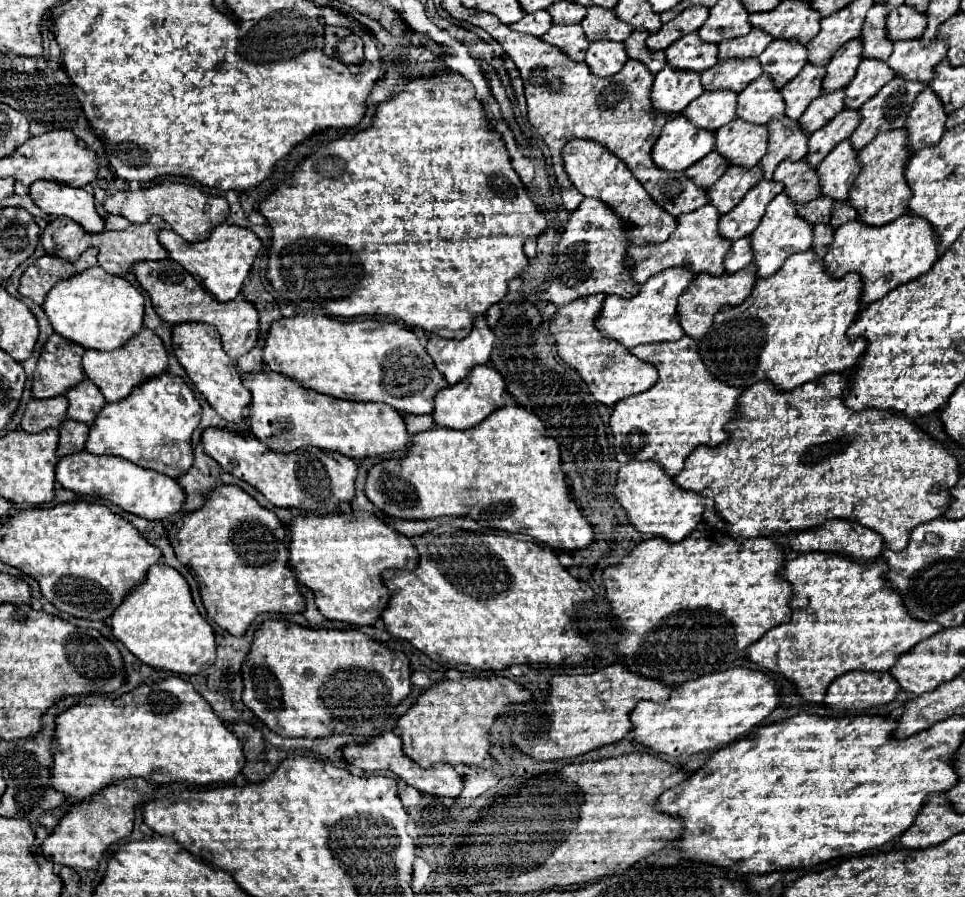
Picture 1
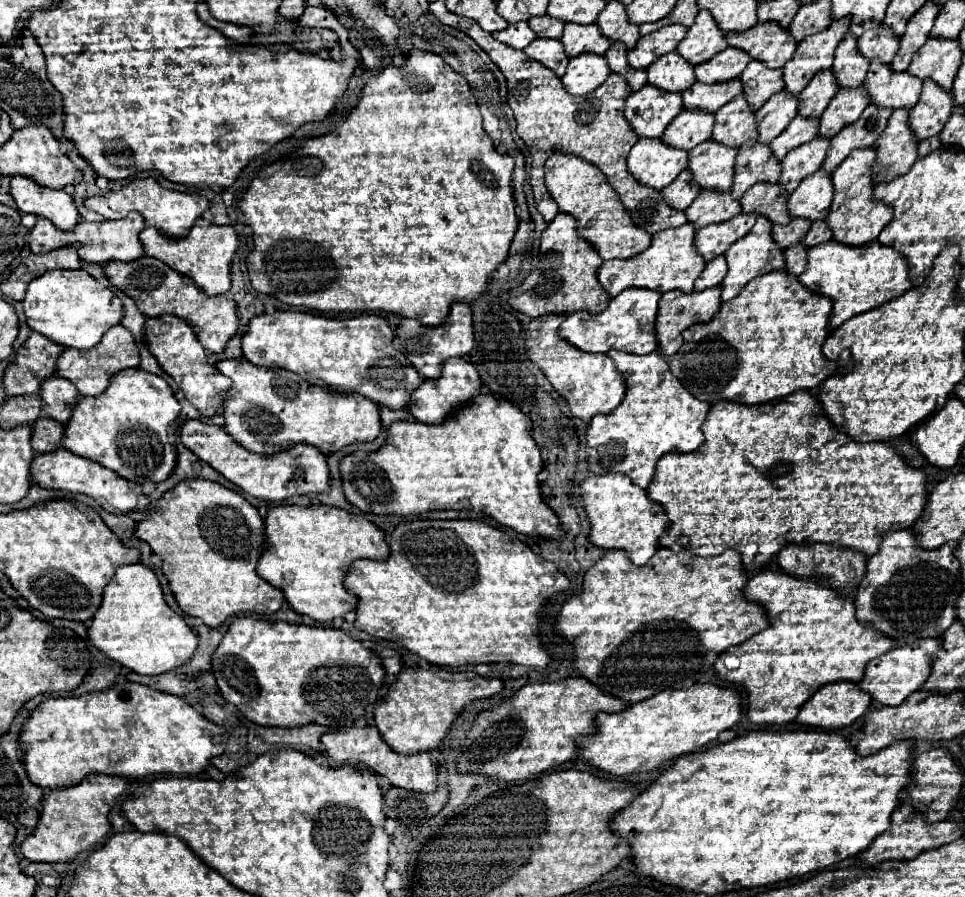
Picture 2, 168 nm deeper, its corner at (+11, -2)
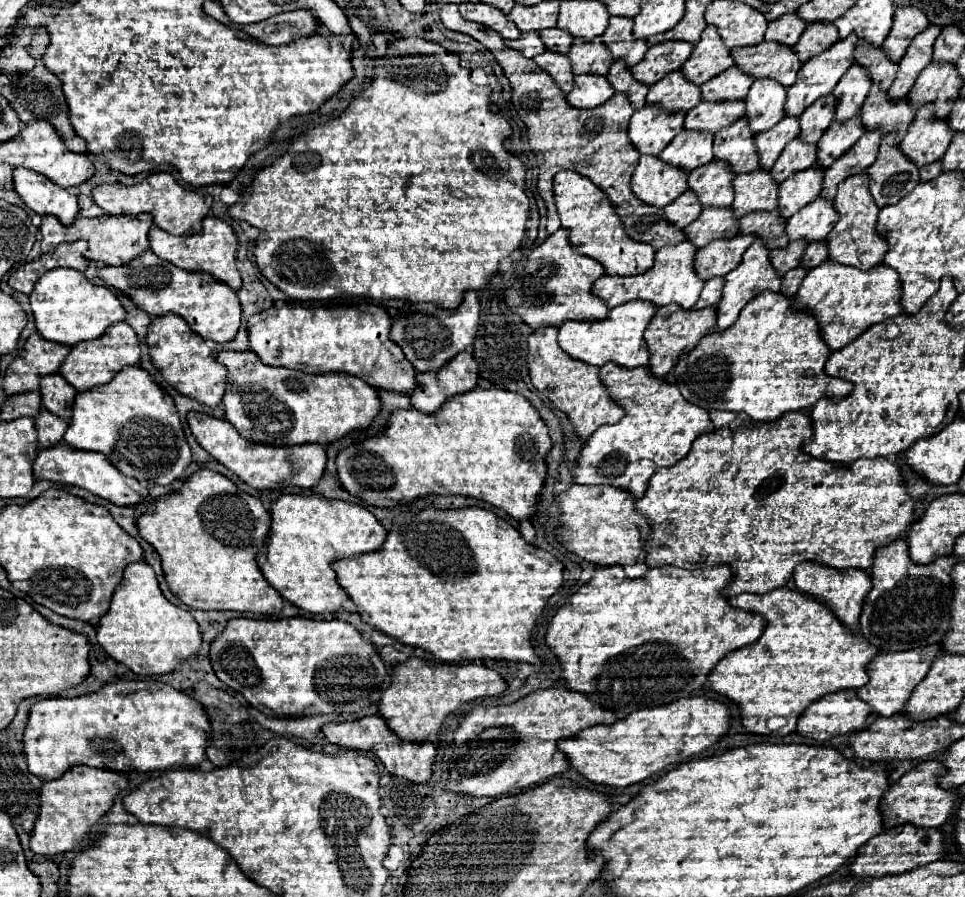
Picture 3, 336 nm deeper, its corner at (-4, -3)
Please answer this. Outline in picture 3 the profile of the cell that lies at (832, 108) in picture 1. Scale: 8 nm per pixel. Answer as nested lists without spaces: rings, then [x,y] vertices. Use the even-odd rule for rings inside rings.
[[[795,137],[791,143],[787,143],[783,153],[775,161],[771,173],[775,175],[775,181],[781,183],[787,177],[791,177],[795,171],[811,167],[815,161],[817,161],[817,145],[805,143],[803,139]]]

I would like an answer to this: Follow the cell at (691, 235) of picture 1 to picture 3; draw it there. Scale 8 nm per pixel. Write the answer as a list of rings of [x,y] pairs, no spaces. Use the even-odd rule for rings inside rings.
[[[687,239],[679,245],[661,247],[655,255],[655,265],[649,271],[645,271],[641,275],[601,275],[595,281],[593,291],[601,299],[605,299],[605,303],[609,307],[617,307],[617,305],[623,305],[633,299],[643,299],[643,301],[657,303],[659,307],[677,303],[683,309],[691,309],[697,303],[699,293],[705,285],[705,281],[699,277],[699,273],[695,271],[695,265],[693,265],[695,253],[697,253],[697,247]]]

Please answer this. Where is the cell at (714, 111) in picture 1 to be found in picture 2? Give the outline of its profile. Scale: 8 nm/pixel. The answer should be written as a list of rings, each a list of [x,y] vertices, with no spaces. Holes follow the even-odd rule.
[[[682,110],[660,136],[668,146],[676,146],[678,150],[692,150],[700,142],[710,140],[714,126],[714,114],[700,110]]]

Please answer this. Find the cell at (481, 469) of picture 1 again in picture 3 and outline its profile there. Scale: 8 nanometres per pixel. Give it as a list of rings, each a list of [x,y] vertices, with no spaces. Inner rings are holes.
[[[477,387],[473,391],[467,391],[463,395],[457,395],[455,399],[447,401],[439,413],[431,413],[431,415],[425,415],[425,413],[419,413],[417,409],[407,409],[407,411],[395,411],[391,417],[389,417],[389,423],[387,423],[387,429],[377,435],[377,437],[369,437],[365,439],[363,443],[359,445],[353,445],[349,449],[343,449],[337,457],[337,471],[339,471],[339,479],[341,479],[341,485],[357,499],[361,499],[363,503],[367,505],[373,505],[373,507],[385,507],[385,509],[393,509],[393,507],[401,507],[401,505],[409,505],[411,501],[415,499],[421,499],[421,497],[427,497],[427,495],[465,495],[465,497],[473,497],[473,499],[479,499],[479,501],[485,501],[489,505],[495,505],[499,509],[503,509],[509,517],[513,517],[515,521],[521,521],[521,519],[529,519],[535,515],[537,511],[537,497],[541,493],[541,487],[543,487],[543,481],[545,481],[545,475],[547,475],[547,463],[545,463],[545,457],[547,453],[551,451],[551,437],[549,437],[549,431],[547,431],[547,425],[545,421],[539,417],[537,409],[521,395],[517,393],[511,393],[511,391],[505,391],[505,389],[499,389],[499,387]]]

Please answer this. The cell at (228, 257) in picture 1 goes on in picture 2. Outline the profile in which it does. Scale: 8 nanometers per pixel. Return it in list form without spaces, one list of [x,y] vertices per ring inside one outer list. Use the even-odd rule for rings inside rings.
[[[198,218],[194,222],[192,230],[182,238],[166,236],[160,230],[148,226],[140,232],[140,242],[148,256],[154,256],[154,258],[162,260],[164,264],[168,264],[172,270],[186,274],[206,294],[216,296],[216,294],[226,294],[230,290],[228,266],[232,262],[232,256],[238,250],[238,236],[232,226],[216,226],[204,218]]]

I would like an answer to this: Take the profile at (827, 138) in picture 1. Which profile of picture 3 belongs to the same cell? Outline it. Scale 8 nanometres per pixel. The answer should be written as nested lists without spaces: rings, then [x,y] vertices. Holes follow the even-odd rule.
[[[815,163],[813,167],[805,171],[795,171],[795,175],[785,179],[779,185],[781,215],[787,219],[793,213],[797,213],[801,207],[809,205],[821,193],[823,177],[825,177],[825,169],[819,167],[819,163]]]

